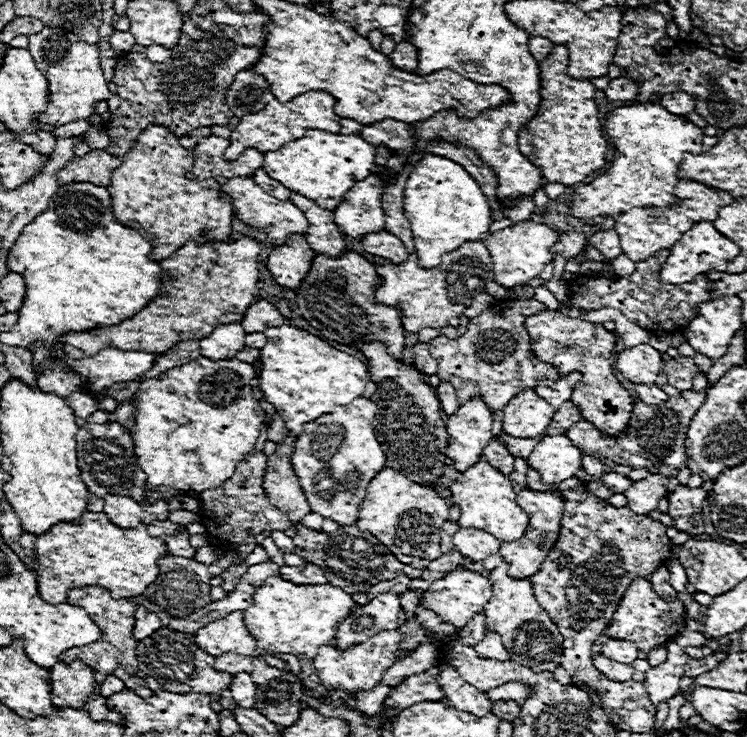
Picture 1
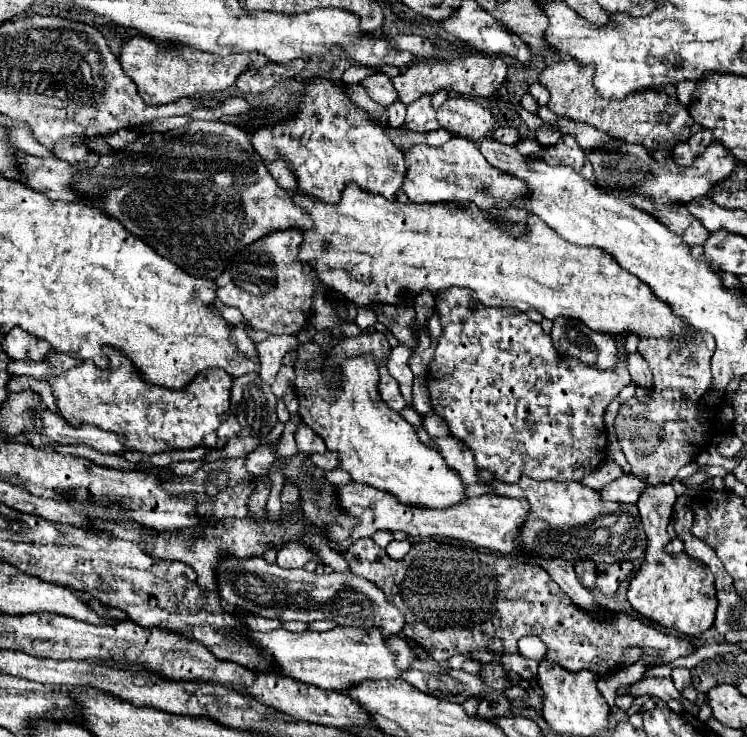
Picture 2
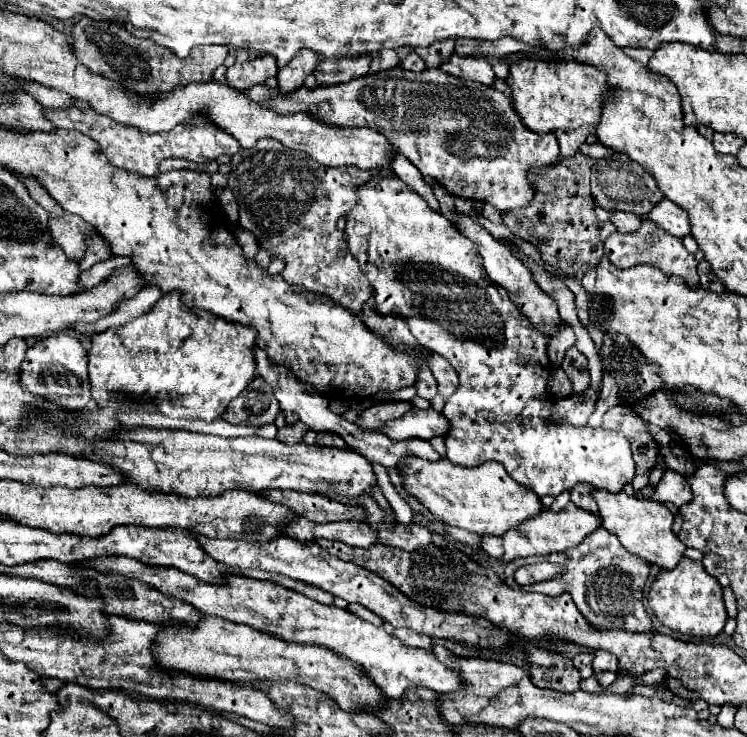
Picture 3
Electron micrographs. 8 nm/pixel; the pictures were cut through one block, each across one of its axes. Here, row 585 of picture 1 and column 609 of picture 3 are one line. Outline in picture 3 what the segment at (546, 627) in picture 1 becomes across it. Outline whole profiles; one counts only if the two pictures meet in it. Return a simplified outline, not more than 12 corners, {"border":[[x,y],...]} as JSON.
{"border":[[594,490],[604,528],[662,570],[686,546],[660,502]]}

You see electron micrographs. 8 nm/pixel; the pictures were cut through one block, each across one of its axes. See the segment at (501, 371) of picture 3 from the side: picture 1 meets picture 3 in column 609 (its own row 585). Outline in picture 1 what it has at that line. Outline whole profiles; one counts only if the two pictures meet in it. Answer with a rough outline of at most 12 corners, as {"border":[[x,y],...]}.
{"border":[[454,570],[422,594],[460,630],[492,596],[478,572]]}

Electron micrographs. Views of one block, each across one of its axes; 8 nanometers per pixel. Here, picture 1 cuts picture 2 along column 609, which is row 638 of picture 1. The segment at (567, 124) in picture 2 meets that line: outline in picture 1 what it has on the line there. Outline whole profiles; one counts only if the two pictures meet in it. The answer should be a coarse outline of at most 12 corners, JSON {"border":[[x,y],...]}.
{"border":[[136,606],[134,634],[136,640],[162,628],[160,618]]}

